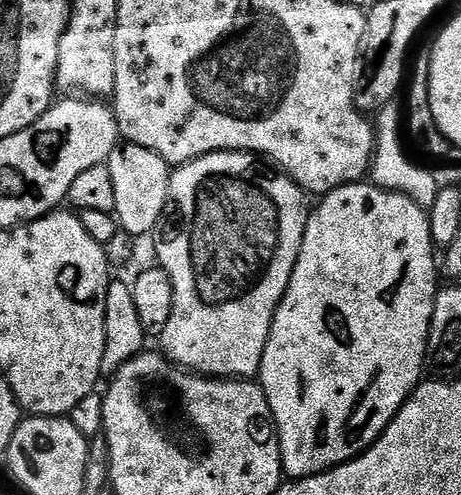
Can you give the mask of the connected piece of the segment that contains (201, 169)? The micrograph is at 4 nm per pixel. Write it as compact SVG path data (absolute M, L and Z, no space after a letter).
M222 150L220 154L206 154L197 160L187 162L184 166L174 167L169 180L169 196L165 204L165 212L153 231L155 254L159 257L156 258L158 265L163 267L169 280L173 280L173 316L169 316L169 324L165 324L165 332L158 335L157 342L163 345L161 353L168 362L174 362L176 366L205 378L251 380L258 375L261 368L261 356L269 340L273 316L289 288L289 280L293 276L297 256L301 252L301 240L305 236L309 213L308 195L292 178L266 165L259 166L259 162L260 159L253 154Z

